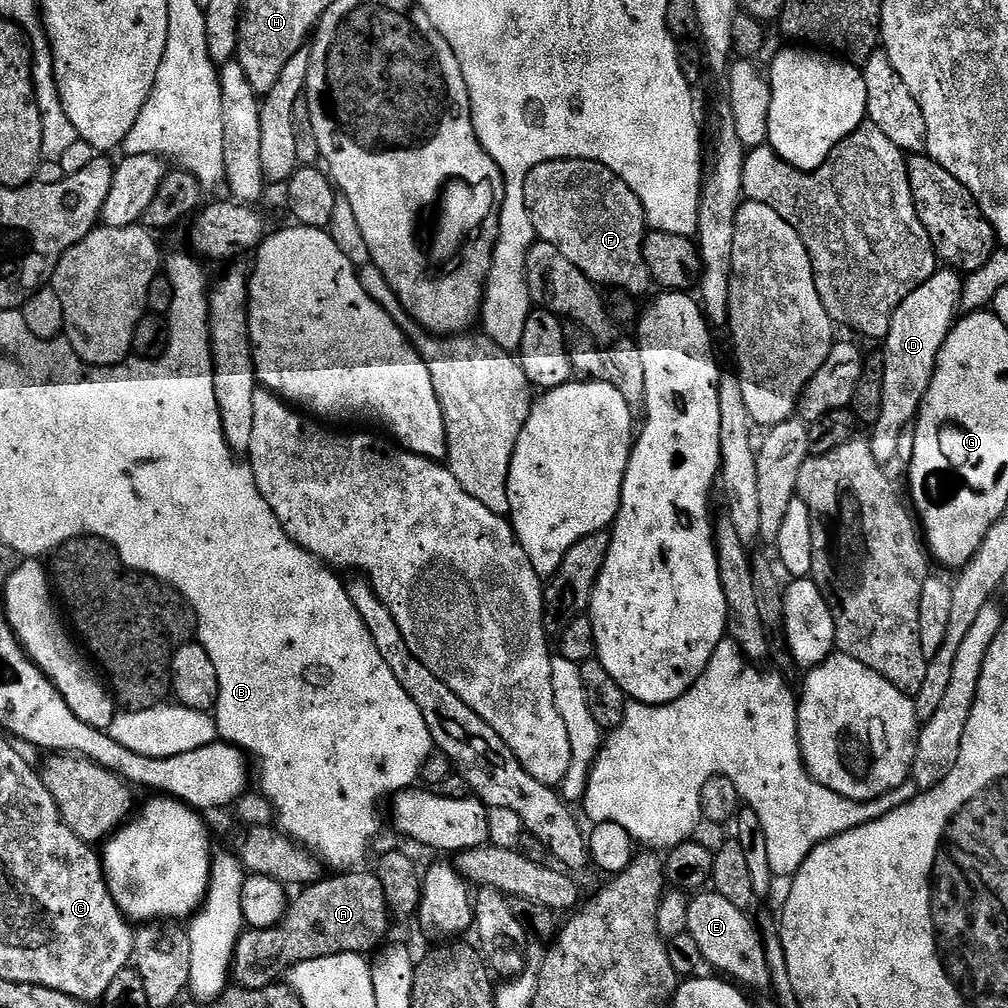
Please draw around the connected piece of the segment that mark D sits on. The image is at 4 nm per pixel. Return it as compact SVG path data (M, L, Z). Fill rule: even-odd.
M937 270L896 308L886 343L882 348L886 366L882 414L878 422L870 428L872 453L876 461L882 465L891 465L890 462L896 460L902 430L909 428L920 414L924 395L928 393L928 387L936 373L940 351L948 333L952 331L952 325L958 319L961 283L961 277L955 271Z

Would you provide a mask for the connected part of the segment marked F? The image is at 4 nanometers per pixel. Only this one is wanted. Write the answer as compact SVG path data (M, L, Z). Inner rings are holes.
M593 160L542 162L542 166L534 166L534 170L530 170L524 197L537 237L543 243L558 246L558 250L562 250L562 254L570 258L578 270L582 270L587 280L608 290L628 292L637 298L643 297L643 292L653 287L652 275L644 261L644 207L642 202L638 202L634 190L630 190L630 186L626 186L618 174Z

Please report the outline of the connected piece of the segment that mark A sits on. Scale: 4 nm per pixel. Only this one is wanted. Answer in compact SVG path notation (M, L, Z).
M344 870L339 874L328 874L332 876L325 875L316 883L307 885L301 891L304 893L297 900L291 901L284 919L279 924L272 928L245 930L236 944L231 979L241 988L266 988L291 972L294 965L307 960L317 960L327 956L375 953L389 939L387 936L390 913L386 894L382 894L382 882L378 882L375 871L360 871L364 870Z

